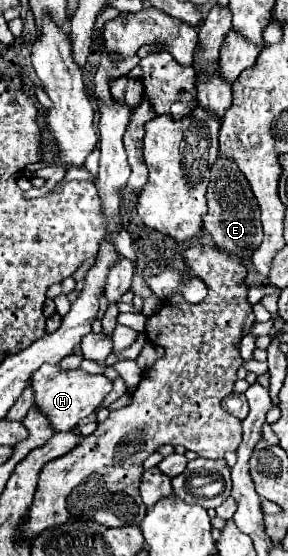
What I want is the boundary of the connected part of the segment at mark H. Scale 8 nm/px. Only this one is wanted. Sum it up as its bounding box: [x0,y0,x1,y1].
[31,365,113,431]

